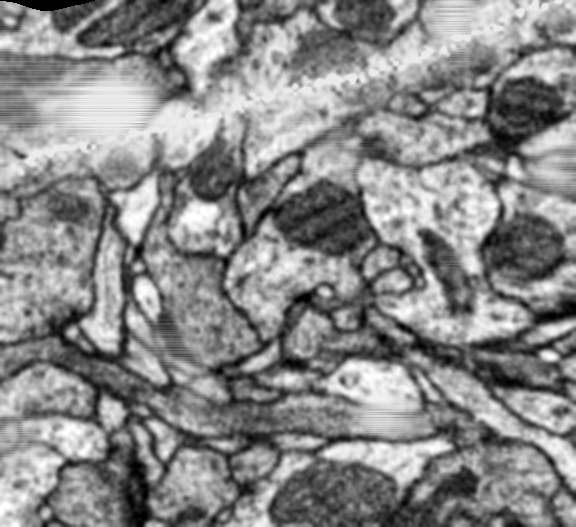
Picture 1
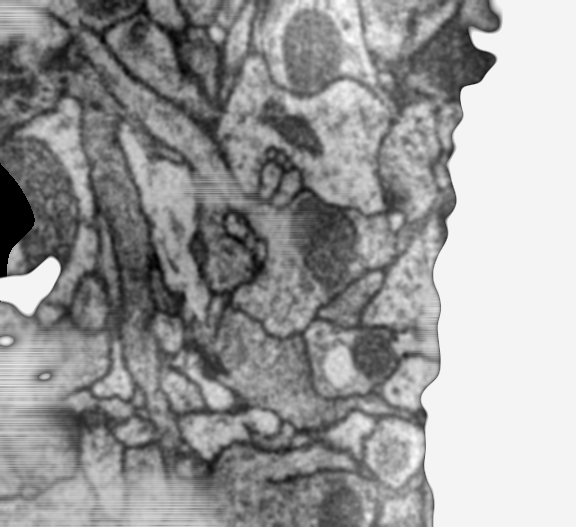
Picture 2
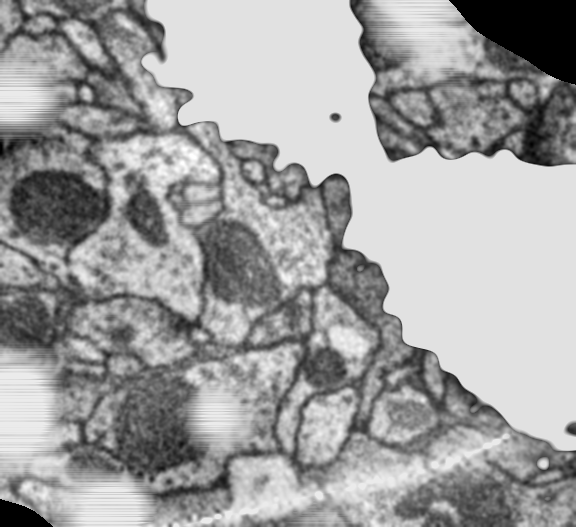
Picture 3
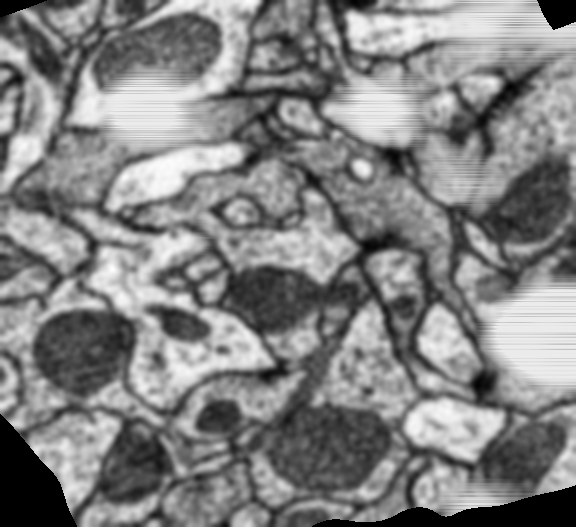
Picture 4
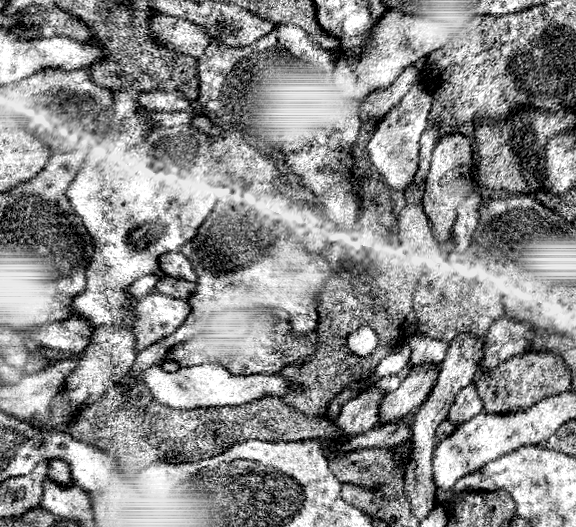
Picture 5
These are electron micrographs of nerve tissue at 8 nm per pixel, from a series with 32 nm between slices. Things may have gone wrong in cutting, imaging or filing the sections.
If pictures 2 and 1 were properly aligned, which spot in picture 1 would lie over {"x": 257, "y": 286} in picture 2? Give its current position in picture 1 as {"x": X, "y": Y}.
{"x": 281, "y": 306}

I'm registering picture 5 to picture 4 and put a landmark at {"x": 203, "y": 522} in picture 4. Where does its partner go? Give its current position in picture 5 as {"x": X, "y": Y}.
{"x": 136, "y": 47}

